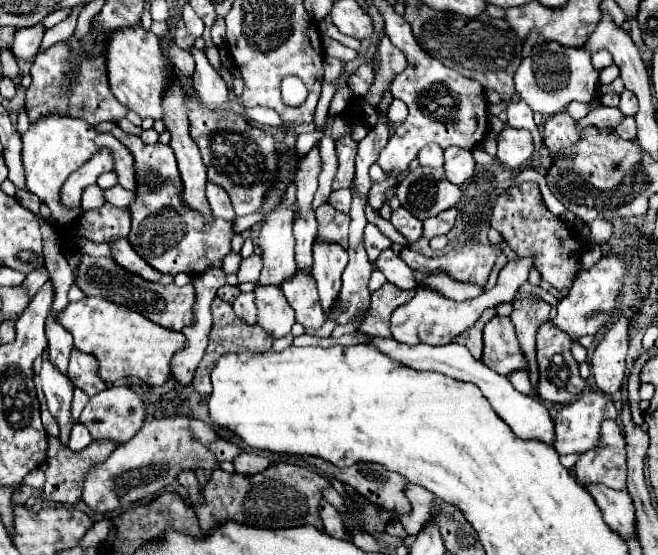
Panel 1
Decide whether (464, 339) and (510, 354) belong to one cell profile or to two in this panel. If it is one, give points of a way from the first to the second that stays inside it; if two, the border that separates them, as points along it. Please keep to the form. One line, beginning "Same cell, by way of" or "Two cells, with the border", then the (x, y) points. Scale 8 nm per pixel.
Two cells, with the border (482, 360), (484, 350), (483, 330), (486, 326), (486, 323), (488, 323), (488, 321), (491, 321), (497, 314)

